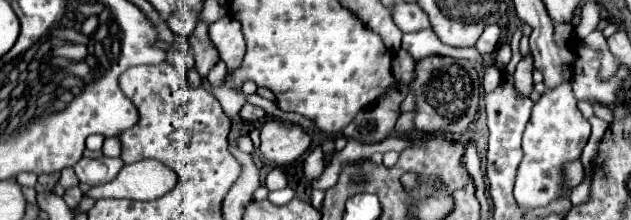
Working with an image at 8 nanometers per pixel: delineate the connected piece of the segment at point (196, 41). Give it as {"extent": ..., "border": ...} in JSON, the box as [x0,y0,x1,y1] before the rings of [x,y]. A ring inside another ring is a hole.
{"extent":[190,20,218,78],"border":[[[202,20],[198,22],[198,26],[194,28],[194,32],[190,34],[190,44],[194,48],[194,60],[196,60],[196,70],[200,74],[200,78],[206,78],[210,68],[218,62],[218,50],[214,48],[214,44],[208,38],[208,24],[204,24]]]}

